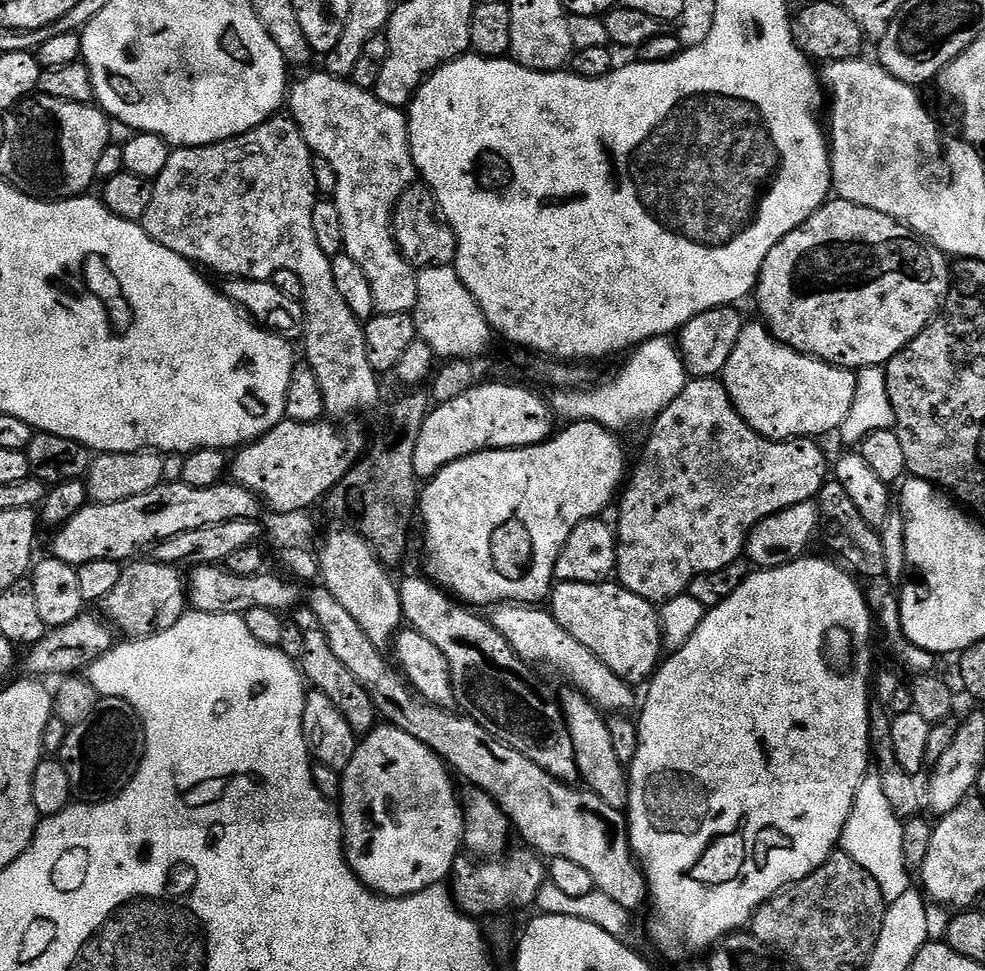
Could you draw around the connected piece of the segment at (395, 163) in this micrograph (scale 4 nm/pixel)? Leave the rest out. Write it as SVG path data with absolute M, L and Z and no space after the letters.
M326 70L319 71L302 77L297 84L295 81L289 87L287 111L313 153L326 158L326 162L334 166L334 174L338 178L334 203L338 206L338 218L342 218L344 252L354 258L358 266L362 266L362 274L366 274L366 279L370 281L370 290L374 290L377 313L411 313L418 298L418 272L404 259L396 245L396 238L392 235L392 215L396 212L396 204L404 191L418 180L416 163L410 150L408 117L401 109L383 104L371 91L360 89L351 79L331 76Z

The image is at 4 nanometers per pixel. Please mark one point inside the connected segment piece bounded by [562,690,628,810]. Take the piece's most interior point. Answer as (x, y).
(589, 731)

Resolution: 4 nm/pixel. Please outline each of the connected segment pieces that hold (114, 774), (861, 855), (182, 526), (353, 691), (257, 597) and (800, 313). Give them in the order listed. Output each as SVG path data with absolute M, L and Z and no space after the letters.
M105 696L98 702L94 714L86 722L68 729L68 737L58 754L66 774L70 774L72 795L85 805L105 804L112 800L136 776L144 757L144 723L119 696Z
M872 770L865 776L864 781L858 786L858 794L854 798L854 806L850 810L850 818L840 836L839 847L874 882L878 882L878 890L882 890L882 898L891 902L894 898L902 898L902 894L910 891L908 876L910 870L904 862L902 854L902 830L904 829L900 817L890 810L890 802L882 790L882 778L879 772Z
M165 482L146 494L138 494L138 498L126 498L126 502L110 502L109 504L89 502L85 504L78 510L78 514L74 514L74 518L67 520L61 528L55 529L53 536L56 537L52 540L51 555L55 559L73 566L102 562L103 560L128 562L139 557L143 553L140 552L143 548L151 549L164 540L174 538L174 534L186 534L186 530L202 530L206 526L235 520L259 521L261 519L260 508L262 509L260 497L235 482L219 482L206 489L198 489L181 482L175 482L175 484Z
M304 606L295 613L295 616L296 624L300 627L300 636L304 639L302 675L305 681L315 691L331 698L334 706L342 714L342 718L346 718L346 722L352 727L353 732L357 734L371 732L373 728L377 727L378 713L370 694L366 694L366 690L358 682L358 678L354 678L354 674L350 674L350 670L346 670L346 666L342 666L342 662L338 662L338 658L334 658L334 650L330 650L330 642L326 642L326 634L322 630L318 618L314 618L312 611Z
M224 566L194 568L191 569L190 575L192 577L187 577L186 580L187 603L195 611L206 614L234 614L238 616L254 610L256 607L264 607L266 610L286 614L288 611L291 613L302 600L302 592L300 596L298 589L291 588L291 586L296 586L289 583L287 579L284 581L280 576L268 576L269 574L239 576L228 572Z
M832 198L825 202L809 220L802 222L790 234L786 234L786 238L782 238L782 242L778 242L778 246L774 246L770 254L766 254L766 262L762 262L760 278L756 281L754 301L756 300L757 306L760 307L761 317L759 316L759 319L764 327L771 332L775 340L779 340L785 347L792 348L793 351L800 352L803 356L812 356L815 360L824 360L825 363L832 364L835 368L859 370L887 365L888 360L894 358L894 354L901 352L912 339L918 336L920 331L940 311L944 297L948 295L949 287L950 260L940 249L917 236L905 224L900 224L886 214L878 214L878 210L858 206L849 200Z

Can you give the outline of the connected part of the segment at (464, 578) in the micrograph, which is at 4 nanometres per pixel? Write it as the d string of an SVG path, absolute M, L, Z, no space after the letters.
M578 420L561 428L564 429L560 433L557 431L544 443L529 448L497 448L450 462L450 466L427 481L428 489L423 489L418 512L424 515L428 568L437 585L448 583L447 591L457 601L468 606L536 606L547 601L554 587L558 554L562 554L566 538L574 534L574 526L599 517L611 504L613 507L626 480L621 437L589 420Z

